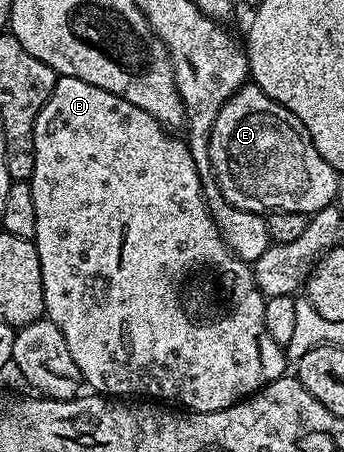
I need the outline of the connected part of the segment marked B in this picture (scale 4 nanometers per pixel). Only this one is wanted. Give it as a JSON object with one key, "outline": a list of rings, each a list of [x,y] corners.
{"outline":[[[58,77],[47,104],[43,104],[33,125],[31,152],[35,156],[31,179],[35,196],[35,241],[43,272],[45,312],[59,332],[63,332],[67,352],[71,352],[78,375],[84,385],[85,382],[89,385],[90,391],[101,396],[140,396],[145,400],[164,400],[186,411],[202,414],[233,406],[286,373],[286,351],[271,336],[271,332],[267,332],[267,324],[263,320],[266,297],[255,284],[252,265],[239,260],[239,256],[227,248],[223,236],[219,236],[215,220],[205,203],[205,188],[199,180],[199,172],[195,172],[195,160],[191,160],[188,142],[162,126],[155,116],[143,108],[135,108],[135,104],[103,88],[95,88],[95,84],[87,84],[78,78]]]}

